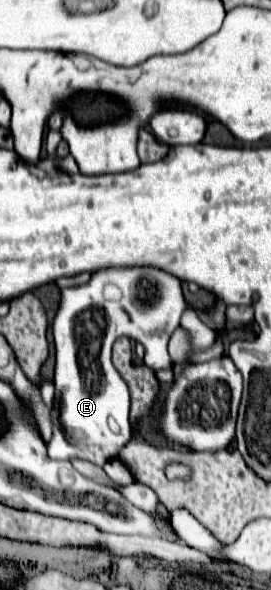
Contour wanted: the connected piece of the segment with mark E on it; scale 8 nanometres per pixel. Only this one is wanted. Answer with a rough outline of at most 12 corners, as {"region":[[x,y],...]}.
{"region":[[152,266],[62,288],[52,460],[112,460],[130,436],[122,336],[146,366],[190,304]]}

